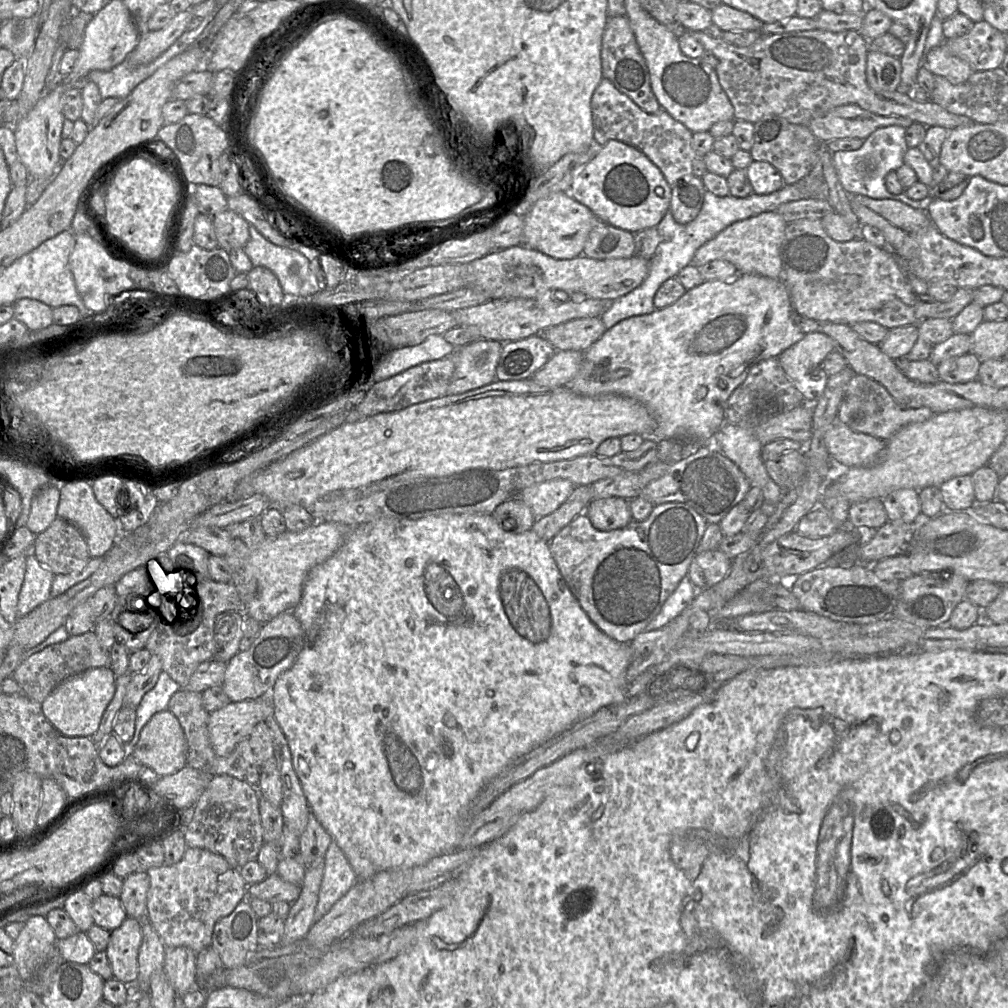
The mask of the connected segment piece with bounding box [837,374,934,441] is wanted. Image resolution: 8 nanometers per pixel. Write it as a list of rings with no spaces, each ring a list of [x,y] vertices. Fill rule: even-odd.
[[[855,374],[850,380],[839,405],[837,419],[854,432],[887,441],[903,427],[925,422],[933,415],[934,412],[926,407],[902,408],[883,385],[866,376]]]

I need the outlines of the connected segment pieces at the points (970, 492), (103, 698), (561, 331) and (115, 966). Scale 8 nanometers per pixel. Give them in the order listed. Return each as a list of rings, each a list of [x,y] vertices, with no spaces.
[[[971,475],[951,478],[940,486],[944,505],[954,511],[972,510],[976,504]]]
[[[91,668],[64,679],[41,703],[41,709],[61,734],[69,737],[91,737],[97,731],[115,689],[116,676],[110,668]]]
[[[586,317],[545,329],[540,334],[555,350],[574,350],[584,352],[605,332],[600,317]]]
[[[127,917],[120,927],[110,932],[105,952],[112,968],[113,977],[126,985],[135,985],[138,978],[138,954],[141,942],[141,921],[132,917]]]

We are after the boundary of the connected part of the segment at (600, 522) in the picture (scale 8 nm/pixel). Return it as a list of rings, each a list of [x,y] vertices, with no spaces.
[[[620,497],[592,499],[584,512],[601,531],[621,529],[633,521],[629,501]]]

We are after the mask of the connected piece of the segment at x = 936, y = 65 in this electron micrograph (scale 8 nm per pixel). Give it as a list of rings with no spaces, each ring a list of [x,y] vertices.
[[[942,44],[924,53],[923,66],[954,85],[964,83],[974,73],[968,63],[952,55]]]

